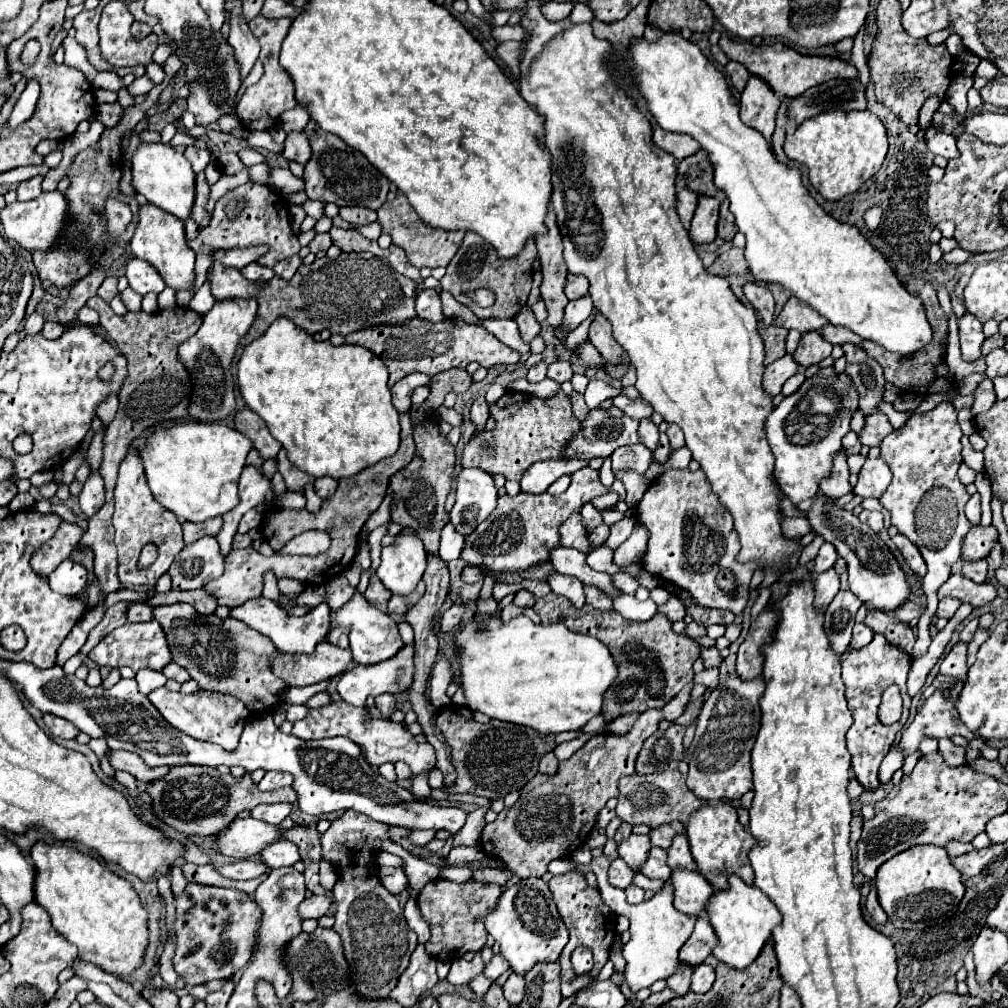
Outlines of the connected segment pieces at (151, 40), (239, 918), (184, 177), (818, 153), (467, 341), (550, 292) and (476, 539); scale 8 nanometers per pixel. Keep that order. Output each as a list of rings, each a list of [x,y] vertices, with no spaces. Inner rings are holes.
[[[111,1],[105,5],[99,23],[99,47],[105,61],[113,67],[135,67],[149,65],[153,61],[153,51],[157,49],[157,35],[137,41],[129,35],[129,11],[123,1]]]
[[[189,883],[185,893],[175,899],[177,919],[177,953],[173,957],[175,971],[189,985],[209,983],[213,979],[229,979],[243,969],[253,953],[253,941],[257,941],[257,929],[261,909],[251,895],[235,889],[207,887]]]
[[[143,143],[133,155],[133,187],[137,193],[147,197],[147,201],[181,221],[191,217],[193,201],[195,201],[195,173],[191,163],[183,157],[183,153],[175,151],[165,143]]]
[[[829,111],[803,121],[793,135],[785,139],[785,153],[809,167],[811,185],[829,201],[839,201],[855,193],[883,165],[887,155],[887,129],[877,115],[869,111]],[[865,147],[865,157],[863,157]]]
[[[415,317],[409,321],[409,325],[401,327],[373,327],[373,329],[361,329],[357,333],[351,333],[345,337],[345,343],[361,345],[373,353],[377,353],[379,359],[385,361],[389,369],[389,387],[395,385],[397,379],[403,379],[407,373],[421,371],[425,375],[435,375],[447,369],[465,369],[471,361],[477,361],[481,367],[495,367],[495,365],[509,365],[519,363],[521,355],[501,343],[495,335],[491,335],[483,325],[469,325],[463,319],[445,319],[439,323],[431,323],[425,319]]]
[[[549,209],[547,215],[547,235],[537,235],[535,243],[539,249],[539,261],[541,261],[541,273],[543,273],[543,283],[541,283],[541,297],[547,305],[547,323],[557,329],[561,325],[563,309],[569,303],[565,295],[565,281],[567,281],[567,265],[563,261],[563,243],[561,243],[561,233],[555,221],[553,209]]]
[[[583,467],[571,475],[571,485],[561,495],[531,495],[517,493],[515,497],[503,495],[495,511],[465,539],[465,547],[461,551],[461,559],[467,565],[485,567],[489,571],[523,571],[529,565],[539,561],[547,561],[551,551],[561,547],[559,527],[573,513],[581,513],[585,503],[593,503],[595,497],[605,495],[607,491],[619,493],[619,499],[625,499],[625,487],[621,481],[615,481],[611,489],[607,489],[599,481],[599,471],[591,467]]]

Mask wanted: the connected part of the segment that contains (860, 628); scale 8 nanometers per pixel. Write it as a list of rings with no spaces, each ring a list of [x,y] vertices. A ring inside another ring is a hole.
[[[855,623],[851,647],[865,647],[865,645],[873,639],[873,635],[875,635],[875,633],[873,633],[865,623]]]

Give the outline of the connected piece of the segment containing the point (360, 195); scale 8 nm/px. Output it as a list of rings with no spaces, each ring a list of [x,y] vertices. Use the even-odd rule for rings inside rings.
[[[309,119],[305,127],[305,135],[311,143],[311,159],[305,165],[305,193],[309,199],[335,203],[339,207],[367,207],[371,211],[377,211],[389,193],[389,181],[367,161],[365,155],[361,155],[357,149],[349,147],[341,137],[323,131],[317,121]]]

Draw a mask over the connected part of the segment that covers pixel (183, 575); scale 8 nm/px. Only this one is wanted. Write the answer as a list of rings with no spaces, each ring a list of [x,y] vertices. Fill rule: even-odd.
[[[207,535],[191,545],[185,545],[175,557],[169,575],[173,579],[173,589],[201,589],[211,579],[221,577],[225,569],[223,555],[219,551],[217,539]]]

